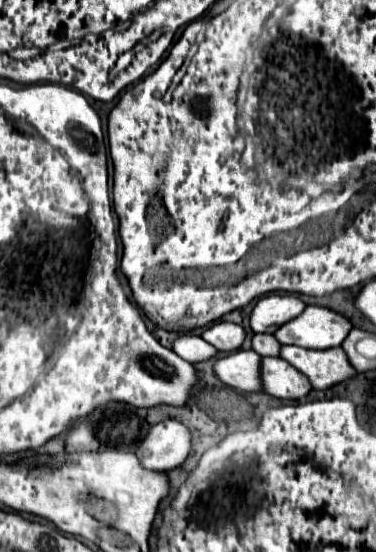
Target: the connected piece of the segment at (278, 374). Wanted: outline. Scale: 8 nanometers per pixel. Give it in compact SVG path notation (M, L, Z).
M262 357L260 379L264 393L278 399L302 399L312 389L306 377L280 357Z

